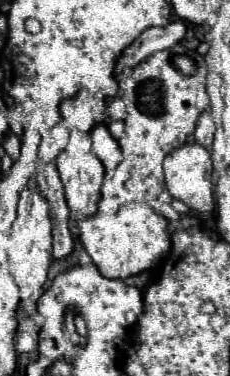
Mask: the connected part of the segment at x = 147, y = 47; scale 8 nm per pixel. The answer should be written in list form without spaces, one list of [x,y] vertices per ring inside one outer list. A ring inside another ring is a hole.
[[[179,19],[169,21],[167,27],[147,27],[147,31],[143,31],[139,39],[131,43],[131,47],[123,49],[123,55],[119,55],[119,59],[115,61],[113,73],[123,73],[125,69],[137,67],[143,59],[147,59],[155,51],[169,49],[171,45],[181,41],[183,35],[185,35],[185,27]]]

